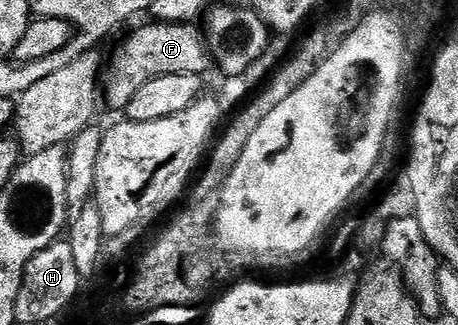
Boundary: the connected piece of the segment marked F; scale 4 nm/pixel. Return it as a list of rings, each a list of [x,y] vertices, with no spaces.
[[[149,21],[146,27],[139,28],[130,39],[119,44],[113,60],[110,63],[108,60],[107,74],[103,79],[104,102],[106,99],[117,113],[124,112],[125,107],[131,105],[135,95],[149,81],[172,75],[204,76],[205,70],[212,68],[214,63],[208,42],[198,28],[196,31],[189,23]]]

